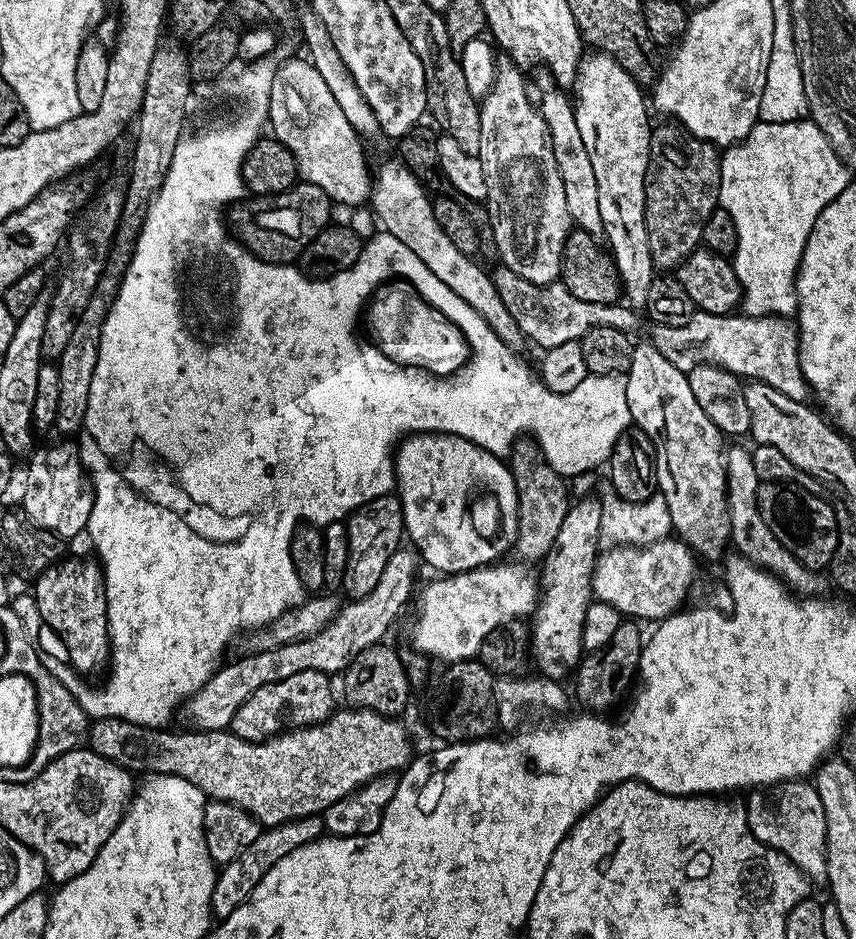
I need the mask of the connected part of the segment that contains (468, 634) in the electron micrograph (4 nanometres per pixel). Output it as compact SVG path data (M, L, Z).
M497 562L491 566L472 566L469 567L466 572L458 572L455 574L444 574L439 578L440 580L432 580L424 589L420 592L420 601L416 604L416 621L412 624L412 644L417 653L423 654L425 657L433 658L437 656L438 659L444 660L443 662L451 662L453 660L471 660L479 653L482 642L487 638L494 629L500 628L504 624L508 624L510 621L517 618L528 618L531 617L536 602L538 599L538 580L535 575L532 576L527 572L525 565L520 562L516 564L504 564L505 562Z

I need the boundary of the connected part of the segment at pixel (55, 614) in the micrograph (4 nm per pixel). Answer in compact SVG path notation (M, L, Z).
M68 560L59 562L47 568L46 571L35 577L36 584L36 612L56 631L58 639L64 643L68 651L68 660L77 673L96 672L100 667L107 665L110 660L110 645L108 642L108 607L106 606L106 590L104 589L104 570L99 563L92 560Z

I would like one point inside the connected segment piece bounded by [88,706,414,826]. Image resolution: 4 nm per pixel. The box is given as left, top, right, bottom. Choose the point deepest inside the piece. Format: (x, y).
(300, 772)

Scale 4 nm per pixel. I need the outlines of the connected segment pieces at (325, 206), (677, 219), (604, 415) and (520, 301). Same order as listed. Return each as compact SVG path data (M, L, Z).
M297 182L291 191L257 196L237 203L231 209L230 224L244 247L249 248L259 260L271 264L292 264L303 257L305 246L321 230L329 227L333 219L332 208L333 201L329 200L325 192L318 190L318 186Z
M672 122L653 127L650 142L650 158L646 166L646 234L650 238L650 254L653 265L660 270L675 270L680 263L701 247L706 218L720 203L720 158L717 145L688 135Z
M588 374L573 390L558 394L546 386L536 392L536 396L528 396L528 412L524 412L524 434L532 435L533 441L544 460L558 472L561 477L578 476L598 466L603 467L612 456L613 446L618 438L632 424L629 404L626 402L627 375L623 374Z
M503 266L493 267L490 275L498 294L502 294L502 302L506 302L510 314L514 314L514 322L518 322L522 334L531 343L533 340L540 350L580 340L592 327L616 327L628 334L636 324L637 313L623 303L582 302L582 298L574 298L574 294L570 294L563 283L535 284Z

